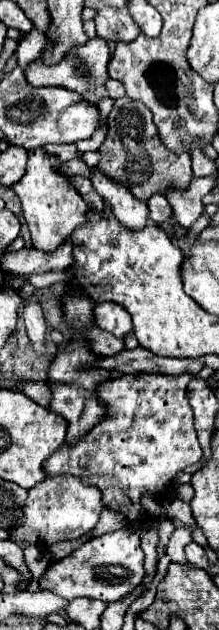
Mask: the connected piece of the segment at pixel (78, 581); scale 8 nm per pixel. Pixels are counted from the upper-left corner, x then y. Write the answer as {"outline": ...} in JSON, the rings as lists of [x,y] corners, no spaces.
{"outline":[[[129,525],[103,537],[95,537],[83,543],[71,555],[49,563],[49,567],[43,571],[39,579],[39,587],[51,593],[55,591],[59,597],[69,601],[75,597],[119,601],[141,583],[143,575],[145,569],[143,569],[143,549],[139,545],[139,529],[135,525]]]}

